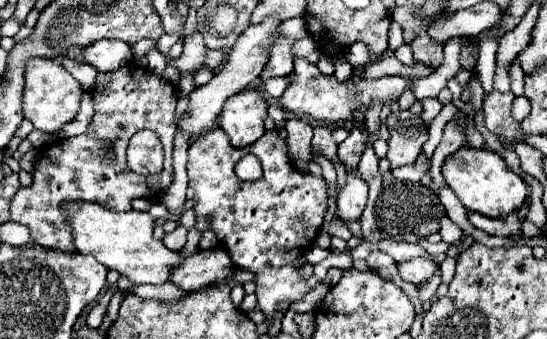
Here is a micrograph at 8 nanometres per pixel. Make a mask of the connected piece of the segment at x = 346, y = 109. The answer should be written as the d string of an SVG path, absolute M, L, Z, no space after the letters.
M294 59L294 73L296 77L288 85L288 89L282 93L280 105L296 117L312 117L318 121L328 121L328 123L352 121L358 111L366 113L374 101L380 101L382 105L390 105L398 101L400 95L406 91L406 87L412 87L414 83L408 77L382 77L376 81L368 81L368 79L338 81L334 75L322 75L316 65L304 59Z

